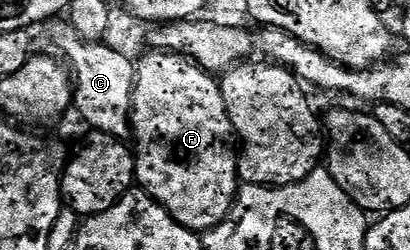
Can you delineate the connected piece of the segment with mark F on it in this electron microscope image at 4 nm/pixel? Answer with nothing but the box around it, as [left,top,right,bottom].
[131,51,238,231]

